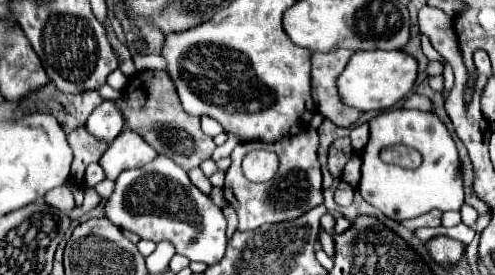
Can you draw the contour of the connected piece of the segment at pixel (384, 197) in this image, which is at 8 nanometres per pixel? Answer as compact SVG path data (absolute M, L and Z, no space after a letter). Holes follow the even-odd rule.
M390 109L384 111L376 117L370 119L370 141L364 147L364 155L362 155L362 181L360 181L360 193L364 197L366 203L374 205L376 209L380 209L384 215L396 219L396 221L404 221L404 219L412 219L418 217L422 213L428 213L432 209L438 211L460 211L462 203L464 203L464 183L460 177L460 159L458 159L458 149L448 133L448 129L444 127L444 123L434 115L434 113L426 113L426 111L408 111L408 109ZM386 145L408 145L414 147L420 155L422 155L422 165L416 169L402 169L396 165L386 165L380 161L380 149Z

